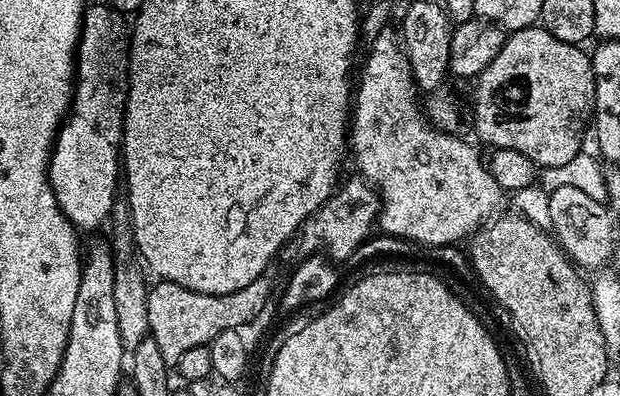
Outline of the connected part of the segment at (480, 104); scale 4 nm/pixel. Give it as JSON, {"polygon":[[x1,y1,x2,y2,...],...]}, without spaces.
{"polygon":[[534,24,522,30,512,31,506,37,503,48,499,48,499,56,495,56,495,60,491,60,491,64,487,64,487,68,483,73,478,74,475,79,475,85,477,87,473,90,473,102,471,98,471,113,473,115,473,130,475,134,478,134,489,145,489,148,511,148,515,152,523,152,523,156,527,156,538,168,563,165,576,154,582,153,581,133,587,130,593,117,595,76,593,75,592,57,586,51,584,54,581,50,584,49,580,45,564,42,555,36,551,36,551,32,547,32,545,27,540,24]]}

